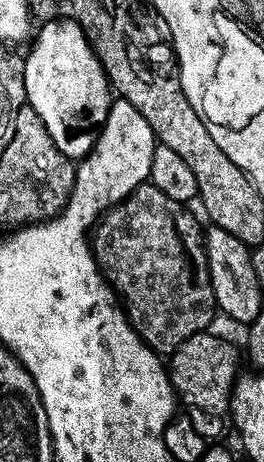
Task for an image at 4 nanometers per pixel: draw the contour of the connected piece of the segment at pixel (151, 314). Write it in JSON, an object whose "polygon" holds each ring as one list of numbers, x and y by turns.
{"polygon":[[150,184,134,188,130,196,104,211,91,235,90,245,105,279,122,299,129,322,151,350,161,356,167,355,190,336,205,333,211,327,208,325,212,317,217,317,218,307,208,271,208,252,204,248,202,226,200,230,185,203,170,200,170,196,158,192,158,188]]}

